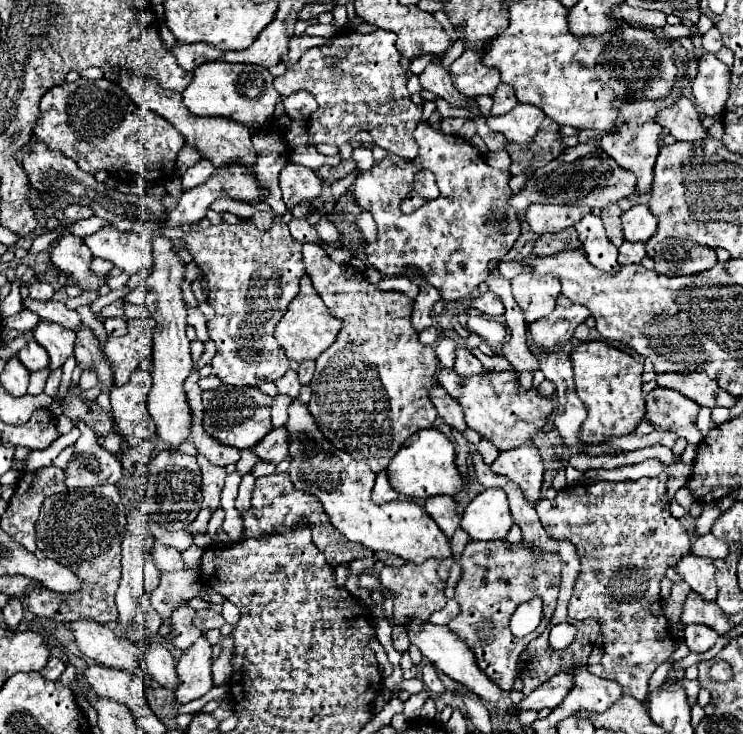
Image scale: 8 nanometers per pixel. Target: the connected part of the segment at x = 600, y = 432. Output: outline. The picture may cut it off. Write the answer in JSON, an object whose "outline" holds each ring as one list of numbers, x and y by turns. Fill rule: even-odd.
{"outline":[[581,341,571,353,571,361,577,395,587,407,587,419,579,433,581,441,597,445,609,437,633,433,645,415,645,399,641,391,643,365,605,341]]}

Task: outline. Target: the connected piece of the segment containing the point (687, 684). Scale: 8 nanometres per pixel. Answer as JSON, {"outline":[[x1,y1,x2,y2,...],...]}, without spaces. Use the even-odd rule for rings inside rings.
{"outline":[[667,679,667,681,677,681,685,693,687,693,687,699,689,699,689,705,693,707,697,703,697,693,699,693,699,681,687,681,687,679]]}

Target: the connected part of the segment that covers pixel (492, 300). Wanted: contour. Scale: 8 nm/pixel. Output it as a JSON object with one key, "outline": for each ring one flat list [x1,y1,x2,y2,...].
{"outline":[[485,291,485,293,481,293,479,297,471,299,471,301,469,301,469,307,481,311,481,313,487,315,487,317,499,317,499,315,503,315,503,311,505,311,501,299,499,299,495,293,491,293,491,291]]}

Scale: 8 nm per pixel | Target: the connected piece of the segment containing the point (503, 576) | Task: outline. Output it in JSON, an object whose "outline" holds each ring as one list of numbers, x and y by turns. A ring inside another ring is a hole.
{"outline":[[506,539,495,541,469,541,465,551,459,557,461,565,461,581,455,587,455,601,461,611,455,619,449,621,449,629,473,651,479,669,503,691,513,689,513,681,517,677,517,661,523,649,537,639,543,629,549,625,559,593,561,579,561,559,559,553,539,553,531,545,517,543,510,547],[494,557,503,557,503,563,493,561],[533,597,543,599,543,619,539,627,525,635,515,637,509,631,509,619,519,603,525,603]]}

